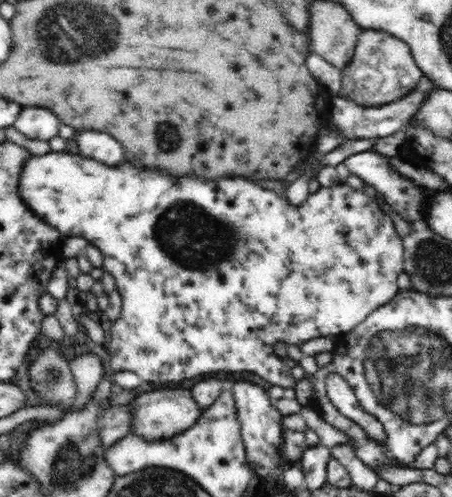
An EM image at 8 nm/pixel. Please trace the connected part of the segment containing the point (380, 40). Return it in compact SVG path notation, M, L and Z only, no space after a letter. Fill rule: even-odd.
M362 30L353 58L341 70L342 82L336 95L362 107L380 107L407 96L415 89L422 70L417 66L406 42L382 30Z

